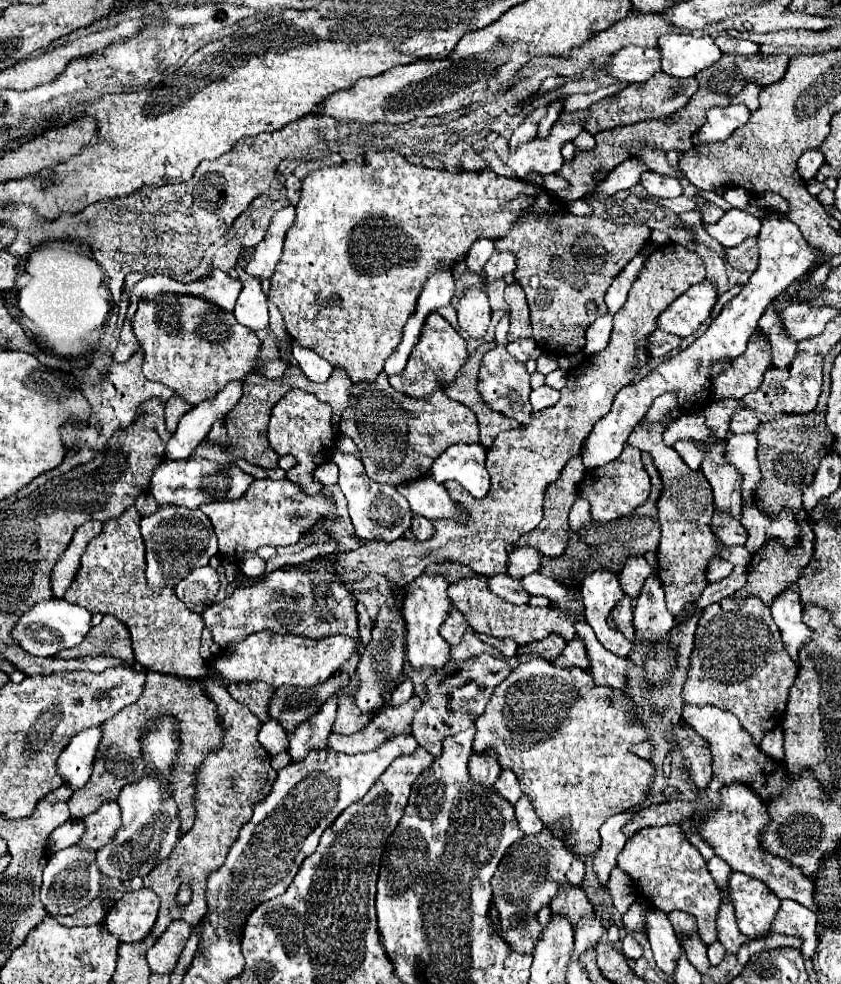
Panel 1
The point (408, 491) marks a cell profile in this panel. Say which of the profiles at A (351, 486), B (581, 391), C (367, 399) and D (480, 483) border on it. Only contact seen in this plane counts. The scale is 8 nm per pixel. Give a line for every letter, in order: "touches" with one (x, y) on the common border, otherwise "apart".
A: touches (404, 499)
B: touches (459, 506)
C: touches (413, 479)
D: touches (435, 480)

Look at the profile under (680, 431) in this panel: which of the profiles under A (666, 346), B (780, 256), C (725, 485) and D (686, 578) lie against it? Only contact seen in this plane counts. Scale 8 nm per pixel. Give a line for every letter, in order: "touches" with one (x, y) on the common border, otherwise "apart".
A: apart
B: touches (691, 408)
C: touches (705, 441)
D: touches (663, 441)

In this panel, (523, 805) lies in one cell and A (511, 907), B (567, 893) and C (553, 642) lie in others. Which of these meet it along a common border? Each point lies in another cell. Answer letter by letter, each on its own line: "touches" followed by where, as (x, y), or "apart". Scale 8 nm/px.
A: touches (535, 833)
B: apart
C: apart

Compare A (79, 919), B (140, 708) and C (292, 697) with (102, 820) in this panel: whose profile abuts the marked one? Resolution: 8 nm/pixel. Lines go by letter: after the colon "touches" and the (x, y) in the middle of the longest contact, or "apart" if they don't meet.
A: apart
B: touches (98, 808)
C: apart

